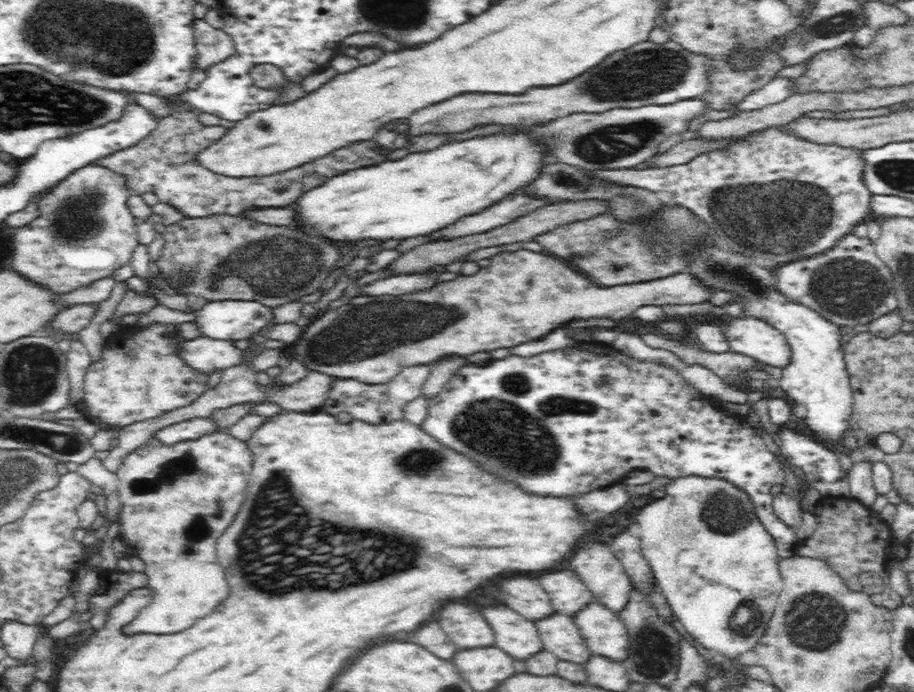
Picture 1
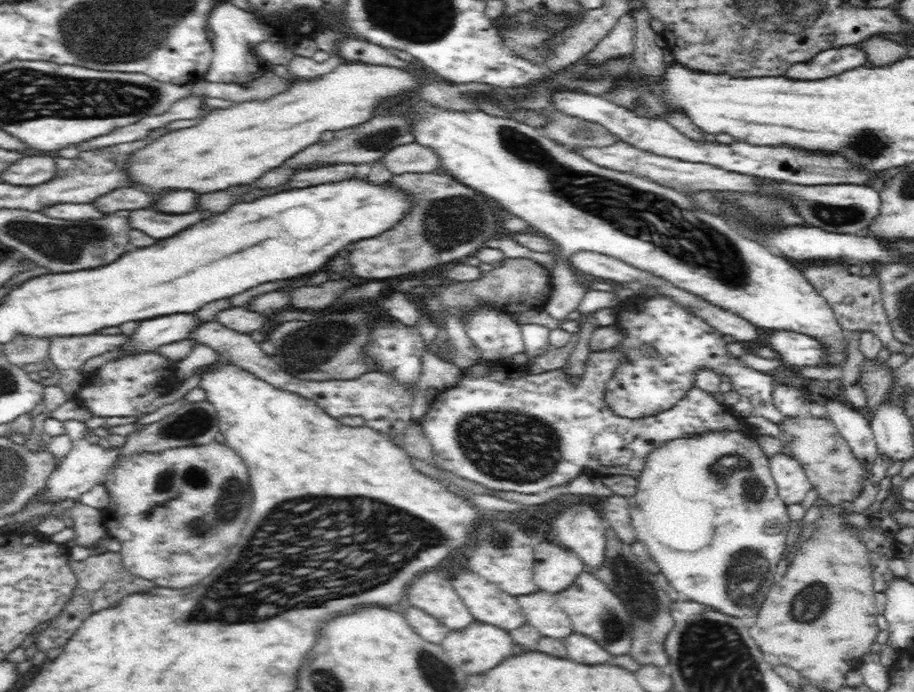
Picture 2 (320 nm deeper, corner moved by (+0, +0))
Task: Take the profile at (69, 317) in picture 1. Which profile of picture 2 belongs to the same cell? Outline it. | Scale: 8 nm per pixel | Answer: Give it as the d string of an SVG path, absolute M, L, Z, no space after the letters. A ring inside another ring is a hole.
M15 334L5 345L4 357L20 368L37 368L41 361L48 358L51 339Z

